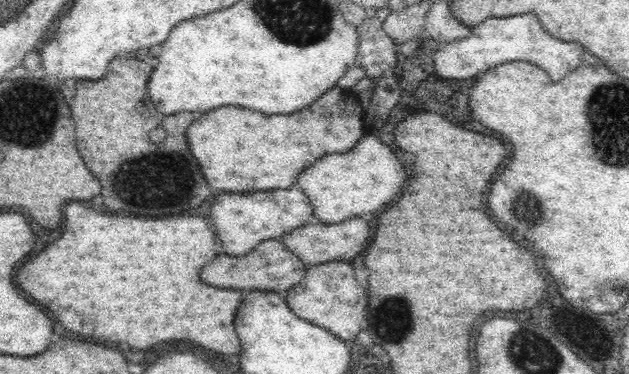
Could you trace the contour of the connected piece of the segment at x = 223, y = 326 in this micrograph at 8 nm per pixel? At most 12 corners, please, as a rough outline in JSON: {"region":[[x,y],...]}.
{"region":[[64,207],[18,285],[74,333],[240,353],[202,217]]}

